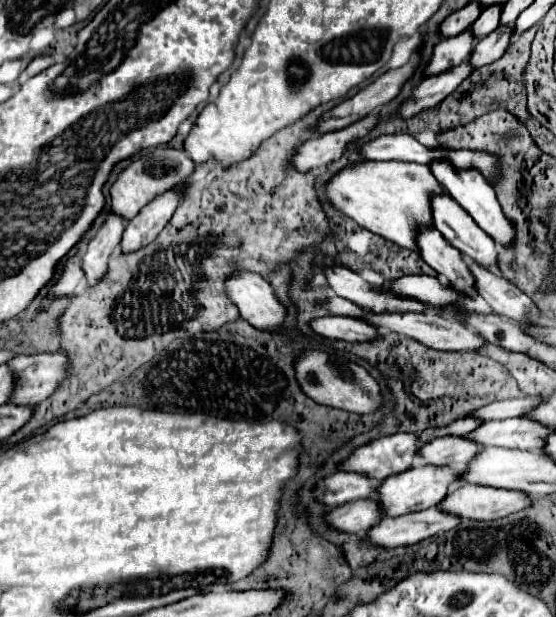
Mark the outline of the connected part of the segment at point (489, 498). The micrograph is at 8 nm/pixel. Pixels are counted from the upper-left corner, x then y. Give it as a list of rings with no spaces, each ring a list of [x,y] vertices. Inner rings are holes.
[[[461,484],[437,508],[461,520],[495,520],[523,510],[529,502],[531,498],[523,492]]]

